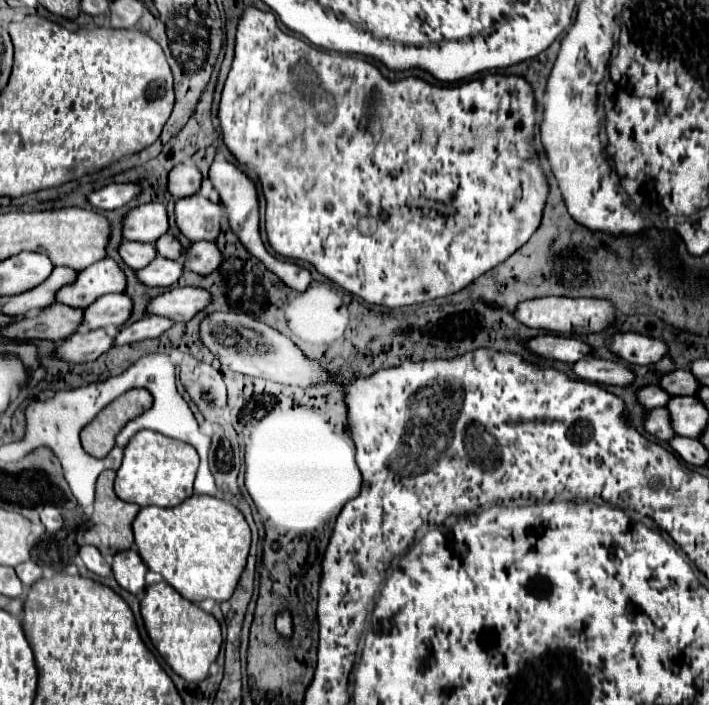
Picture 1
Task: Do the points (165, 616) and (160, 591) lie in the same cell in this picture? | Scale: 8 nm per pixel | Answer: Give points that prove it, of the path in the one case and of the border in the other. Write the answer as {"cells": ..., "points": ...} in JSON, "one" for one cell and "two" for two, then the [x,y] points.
{"cells":"one","points":[[167,604]]}

